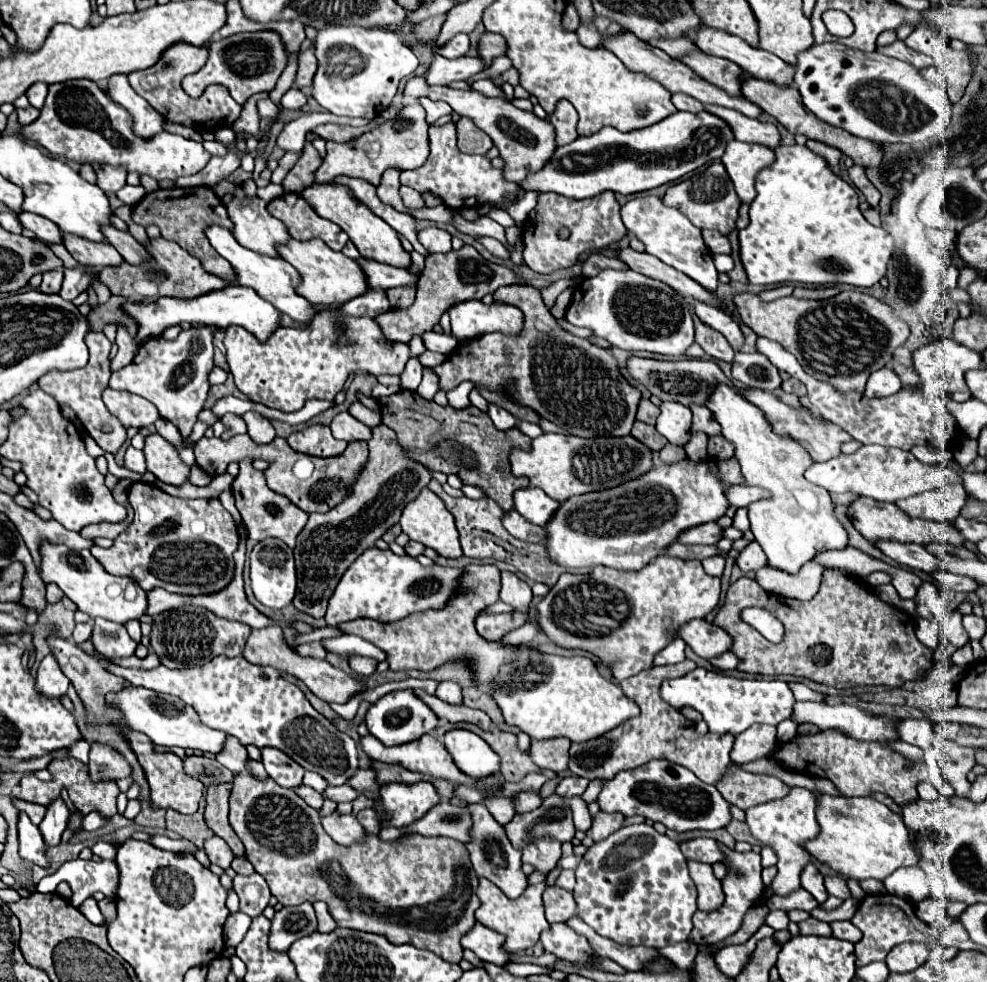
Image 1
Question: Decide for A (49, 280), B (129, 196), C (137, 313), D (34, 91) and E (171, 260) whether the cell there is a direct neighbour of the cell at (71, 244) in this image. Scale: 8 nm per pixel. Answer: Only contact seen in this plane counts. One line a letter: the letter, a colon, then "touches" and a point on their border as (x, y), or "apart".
A: apart
B: apart
C: apart
D: apart
E: touches (111, 265)

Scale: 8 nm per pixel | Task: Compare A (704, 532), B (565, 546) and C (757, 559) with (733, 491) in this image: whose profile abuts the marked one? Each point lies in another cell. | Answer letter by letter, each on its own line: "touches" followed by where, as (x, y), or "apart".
A: apart
B: touches (725, 488)
C: apart

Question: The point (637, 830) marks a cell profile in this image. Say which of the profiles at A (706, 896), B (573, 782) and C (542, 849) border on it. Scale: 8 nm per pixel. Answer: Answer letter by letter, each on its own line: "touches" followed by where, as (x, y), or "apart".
A: touches (694, 882)
B: apart
C: apart

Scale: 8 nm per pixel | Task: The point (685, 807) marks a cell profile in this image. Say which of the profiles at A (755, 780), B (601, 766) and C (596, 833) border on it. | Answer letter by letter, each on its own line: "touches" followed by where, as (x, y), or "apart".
A: touches (721, 794)
B: touches (668, 760)
C: touches (622, 813)

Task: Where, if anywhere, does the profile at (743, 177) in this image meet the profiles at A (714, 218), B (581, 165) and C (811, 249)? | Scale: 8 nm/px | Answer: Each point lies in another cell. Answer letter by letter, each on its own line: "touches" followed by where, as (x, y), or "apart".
A: touches (730, 181)
B: touches (725, 148)
C: touches (758, 173)

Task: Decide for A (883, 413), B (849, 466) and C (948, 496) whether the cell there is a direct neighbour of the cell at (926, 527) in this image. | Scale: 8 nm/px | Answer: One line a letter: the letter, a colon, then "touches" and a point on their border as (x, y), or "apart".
A: apart
B: touches (877, 499)
C: touches (920, 518)

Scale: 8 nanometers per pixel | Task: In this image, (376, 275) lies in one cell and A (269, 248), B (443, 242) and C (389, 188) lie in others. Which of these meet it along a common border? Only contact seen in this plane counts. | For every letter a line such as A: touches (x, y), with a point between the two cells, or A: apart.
A: apart
B: apart
C: apart

